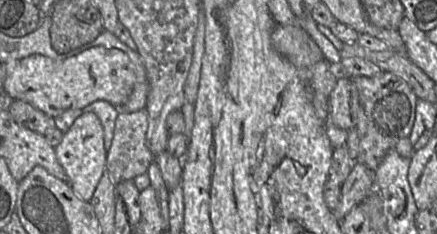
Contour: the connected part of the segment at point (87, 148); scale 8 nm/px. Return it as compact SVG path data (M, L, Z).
M86 112L75 119L55 148L57 159L63 167L73 192L83 201L89 202L106 166L104 132L102 124L93 112Z

